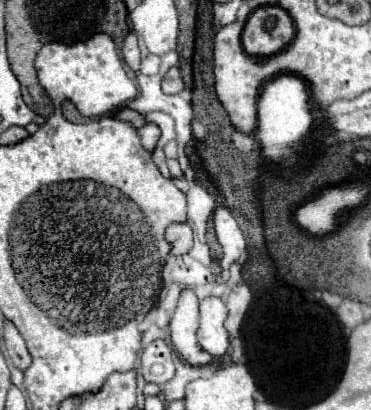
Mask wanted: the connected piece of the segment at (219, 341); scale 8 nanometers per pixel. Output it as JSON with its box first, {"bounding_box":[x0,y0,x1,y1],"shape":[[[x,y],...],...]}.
{"bounding_box":[198,297,230,357],"shape":[[[206,297],[200,301],[200,329],[198,345],[212,357],[224,357],[230,347],[228,333],[224,329],[224,319],[228,315],[226,303],[218,297]]]}

